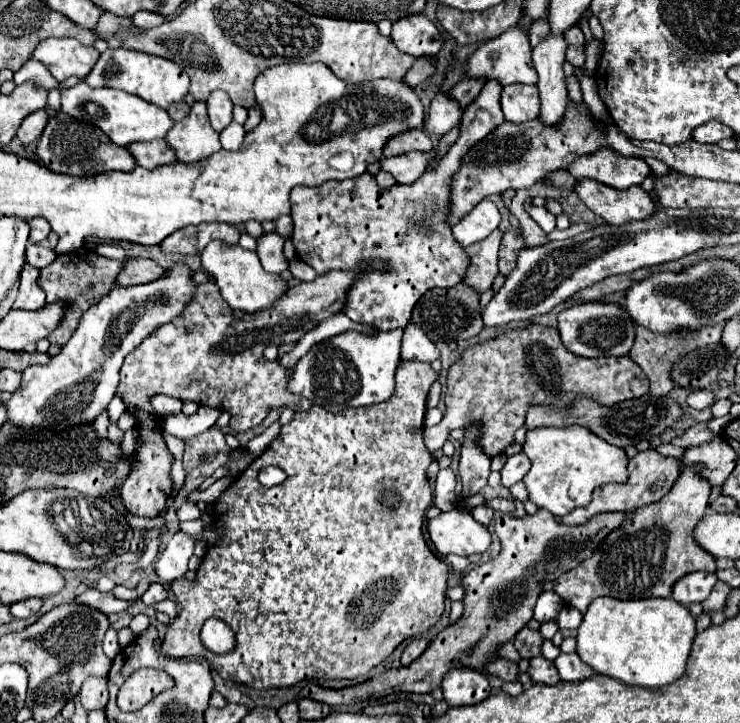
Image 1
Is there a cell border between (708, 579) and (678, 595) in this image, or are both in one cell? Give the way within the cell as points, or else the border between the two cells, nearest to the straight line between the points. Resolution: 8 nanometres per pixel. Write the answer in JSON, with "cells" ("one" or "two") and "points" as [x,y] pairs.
{"cells":"one","points":[[706,584],[683,582]]}

